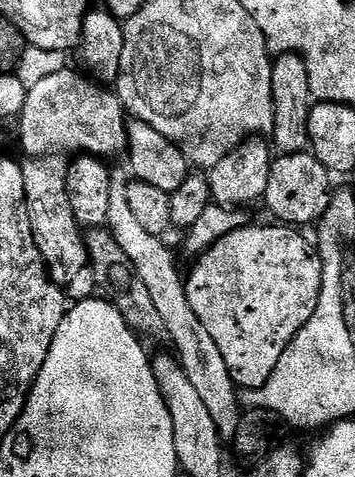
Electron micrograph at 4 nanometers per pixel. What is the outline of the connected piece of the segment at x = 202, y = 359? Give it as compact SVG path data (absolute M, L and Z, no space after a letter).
M122 170L112 171L113 183L111 184L111 205L107 211L107 229L115 236L119 248L123 248L123 253L127 255L127 260L131 260L135 272L139 272L139 280L143 280L143 284L147 287L151 301L155 304L159 317L163 319L164 327L167 328L167 339L170 343L173 342L174 348L177 349L175 358L180 362L183 372L187 372L187 380L191 380L195 392L203 400L203 405L207 407L207 412L211 412L211 420L215 420L222 439L232 440L237 434L243 417L243 410L239 405L239 387L233 381L231 372L227 372L227 364L224 363L215 340L211 340L207 328L199 324L199 316L195 316L195 311L191 309L191 300L187 300L185 291L183 270L181 274L172 252L161 243L164 241L158 235L146 232L136 223L135 215L127 205L129 182L126 171Z

